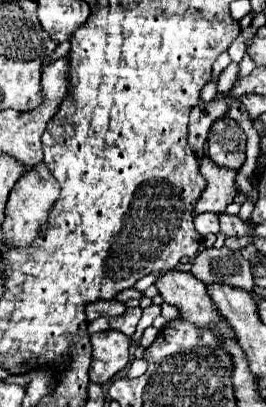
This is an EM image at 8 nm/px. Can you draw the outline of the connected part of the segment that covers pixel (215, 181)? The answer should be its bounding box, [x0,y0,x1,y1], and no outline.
[192,157,238,215]

